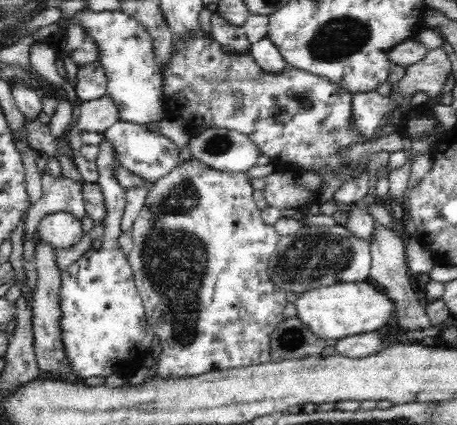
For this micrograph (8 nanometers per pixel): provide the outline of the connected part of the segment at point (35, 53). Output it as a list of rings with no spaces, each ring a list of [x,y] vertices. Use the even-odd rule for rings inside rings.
[[[35,42],[29,46],[31,67],[36,73],[41,73],[41,77],[57,89],[62,89],[71,103],[75,105],[79,96],[77,91],[69,82],[60,77],[56,70],[57,51],[48,42]]]

